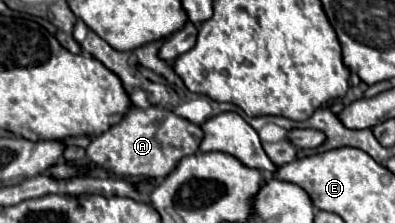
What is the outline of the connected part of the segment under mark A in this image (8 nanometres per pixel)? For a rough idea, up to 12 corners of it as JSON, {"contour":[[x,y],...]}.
{"contour":[[132,107],[90,141],[118,177],[164,179],[204,133],[172,109]]}

